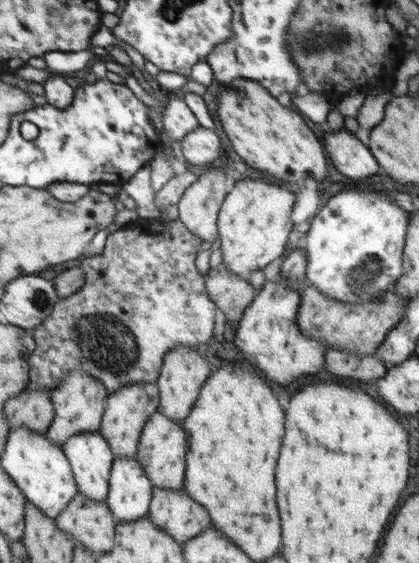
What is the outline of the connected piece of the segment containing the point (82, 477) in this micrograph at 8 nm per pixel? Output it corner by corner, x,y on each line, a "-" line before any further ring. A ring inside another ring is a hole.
100,429
72,435
61,446
71,466
79,495
99,503
105,501
108,496
108,478
111,477
115,460

